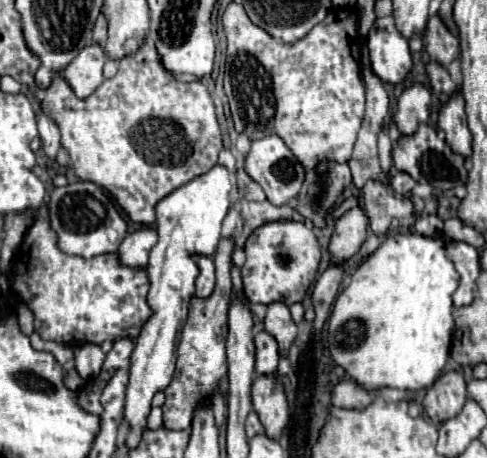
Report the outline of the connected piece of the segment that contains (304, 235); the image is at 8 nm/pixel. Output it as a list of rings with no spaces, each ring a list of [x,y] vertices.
[[[268,222],[256,228],[246,240],[246,264],[242,266],[244,294],[252,304],[284,302],[286,306],[302,302],[312,284],[318,264],[320,246],[314,232],[302,222]]]

